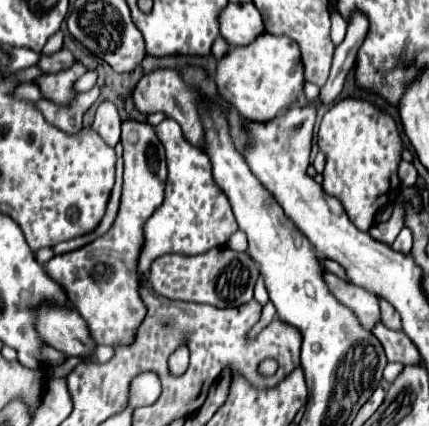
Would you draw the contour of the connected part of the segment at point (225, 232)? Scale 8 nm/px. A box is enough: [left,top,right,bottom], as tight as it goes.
[138,119,238,277]

